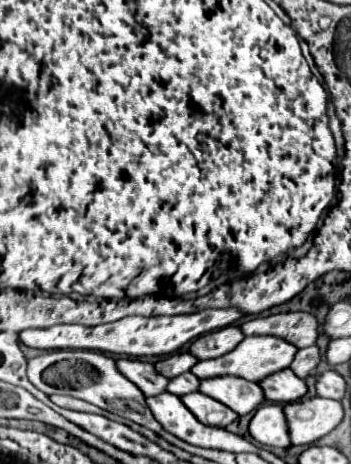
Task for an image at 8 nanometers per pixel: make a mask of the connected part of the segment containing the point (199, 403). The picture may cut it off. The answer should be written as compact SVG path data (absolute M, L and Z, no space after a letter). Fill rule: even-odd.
M190 392L180 398L184 406L202 422L208 426L226 428L230 422L238 418L238 414L230 408L226 408L222 402L216 402L214 398L202 394L202 392Z

